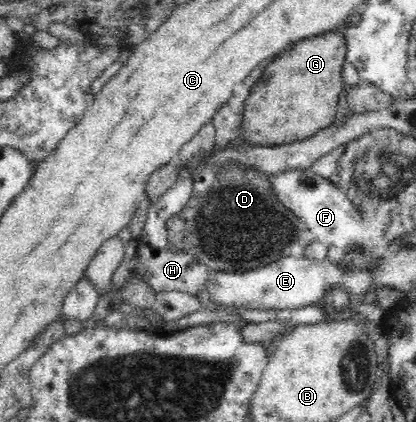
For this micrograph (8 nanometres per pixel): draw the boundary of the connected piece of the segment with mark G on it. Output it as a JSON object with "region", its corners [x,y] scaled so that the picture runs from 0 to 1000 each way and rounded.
{"region":[[[822,69],[709,97],[702,111],[675,121],[618,187],[599,225],[589,230],[579,294],[572,296],[589,339],[613,348],[661,348],[709,339],[757,322],[767,310],[800,296],[815,223],[829,209],[822,166],[832,128],[834,107]]]}

